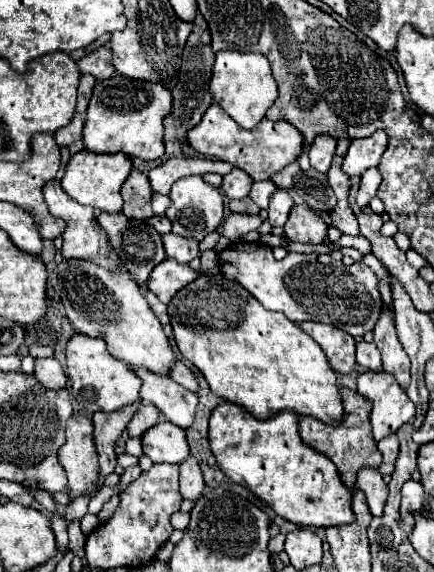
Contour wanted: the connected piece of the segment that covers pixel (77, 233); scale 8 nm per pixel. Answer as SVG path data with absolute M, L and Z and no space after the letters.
M51 179L45 183L43 187L43 195L45 201L49 205L49 213L57 219L65 221L65 231L63 231L63 247L61 247L61 255L65 259L87 259L93 261L97 265L103 265L105 269L121 269L119 265L119 257L115 257L115 251L111 249L109 241L107 241L107 233L105 229L97 223L95 215L93 215L93 207L81 205L75 199L71 199L63 189L59 179Z

